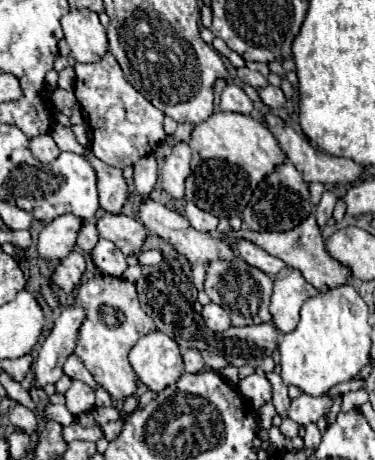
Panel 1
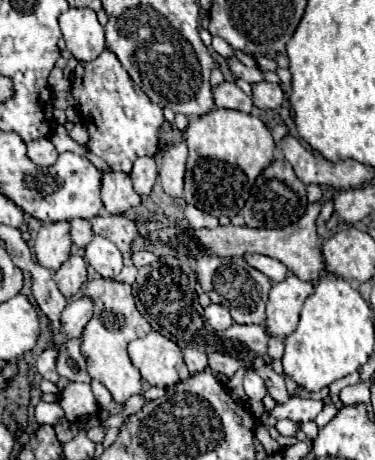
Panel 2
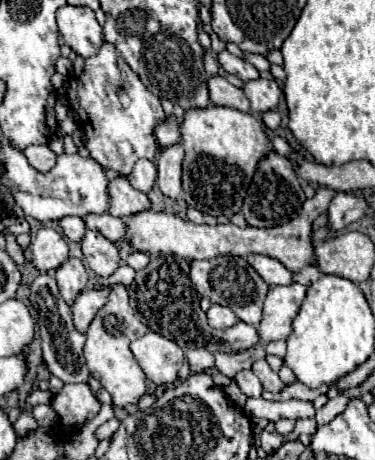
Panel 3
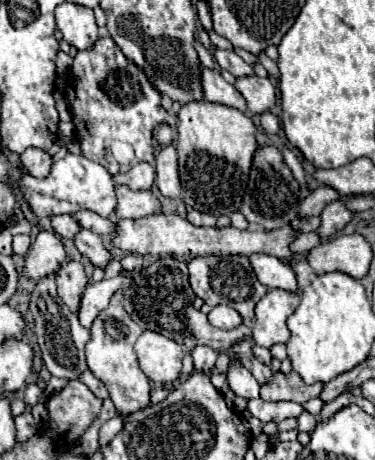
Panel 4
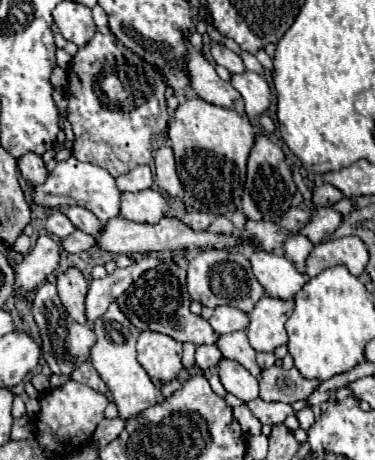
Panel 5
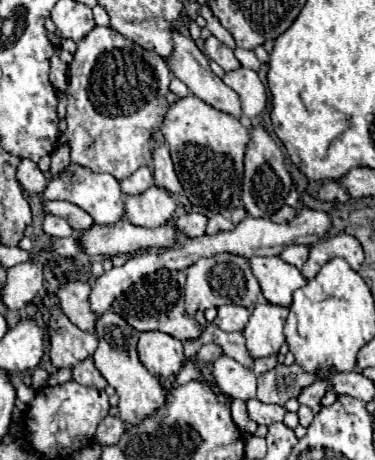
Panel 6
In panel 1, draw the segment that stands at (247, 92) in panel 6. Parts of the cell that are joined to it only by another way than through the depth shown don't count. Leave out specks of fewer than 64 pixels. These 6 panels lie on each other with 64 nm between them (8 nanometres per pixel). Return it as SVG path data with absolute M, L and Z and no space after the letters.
M268 86L268 88L262 88L260 90L260 98L266 106L270 106L272 110L278 110L286 104L286 98L284 98L284 92L276 86Z

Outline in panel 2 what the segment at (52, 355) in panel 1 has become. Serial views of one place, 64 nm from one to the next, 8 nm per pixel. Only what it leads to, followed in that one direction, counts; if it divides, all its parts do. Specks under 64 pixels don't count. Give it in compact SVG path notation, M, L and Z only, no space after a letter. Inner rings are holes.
M80 296L78 300L70 300L60 316L60 330L68 338L80 338L84 324L92 316L92 300ZM54 344L46 346L46 350L36 358L36 370L42 374L44 380L58 382L58 372L56 372L56 358L58 358L58 348Z

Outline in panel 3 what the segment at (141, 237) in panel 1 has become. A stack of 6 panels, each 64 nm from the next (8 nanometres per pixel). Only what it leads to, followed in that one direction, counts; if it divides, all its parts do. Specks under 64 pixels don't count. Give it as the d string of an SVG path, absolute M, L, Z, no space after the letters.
M110 214L86 216L86 224L88 224L88 230L100 232L104 238L108 238L112 242L122 242L122 240L126 240L126 234L128 234L124 220L110 216Z

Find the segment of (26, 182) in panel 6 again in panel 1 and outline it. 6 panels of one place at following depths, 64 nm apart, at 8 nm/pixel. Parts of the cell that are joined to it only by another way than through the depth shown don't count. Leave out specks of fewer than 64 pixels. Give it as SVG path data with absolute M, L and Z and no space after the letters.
M42 134L42 136L36 136L36 138L32 138L30 140L30 148L32 148L32 154L40 160L40 162L52 162L58 154L60 154L60 150L58 150L58 146L56 146L56 142L52 140L52 136L50 134Z

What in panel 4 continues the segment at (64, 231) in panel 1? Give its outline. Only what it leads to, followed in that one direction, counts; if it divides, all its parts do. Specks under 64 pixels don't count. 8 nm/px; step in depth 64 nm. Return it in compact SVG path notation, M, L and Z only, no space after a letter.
M42 230L28 250L24 272L28 278L38 280L56 272L64 260L66 260L66 250L60 236L56 232Z

